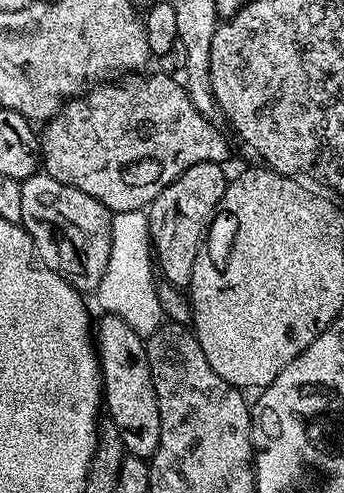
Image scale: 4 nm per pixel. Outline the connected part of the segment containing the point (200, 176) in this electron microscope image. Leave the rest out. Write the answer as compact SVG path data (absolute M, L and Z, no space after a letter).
M201 162L197 166L189 166L189 170L185 170L185 174L178 176L168 188L161 190L159 197L146 209L153 259L158 271L166 283L174 284L180 290L186 289L190 285L193 266L197 262L199 252L205 247L211 219L215 217L215 211L219 209L219 203L227 189L229 176L226 176L223 170L225 170L223 164L214 164L213 162Z

